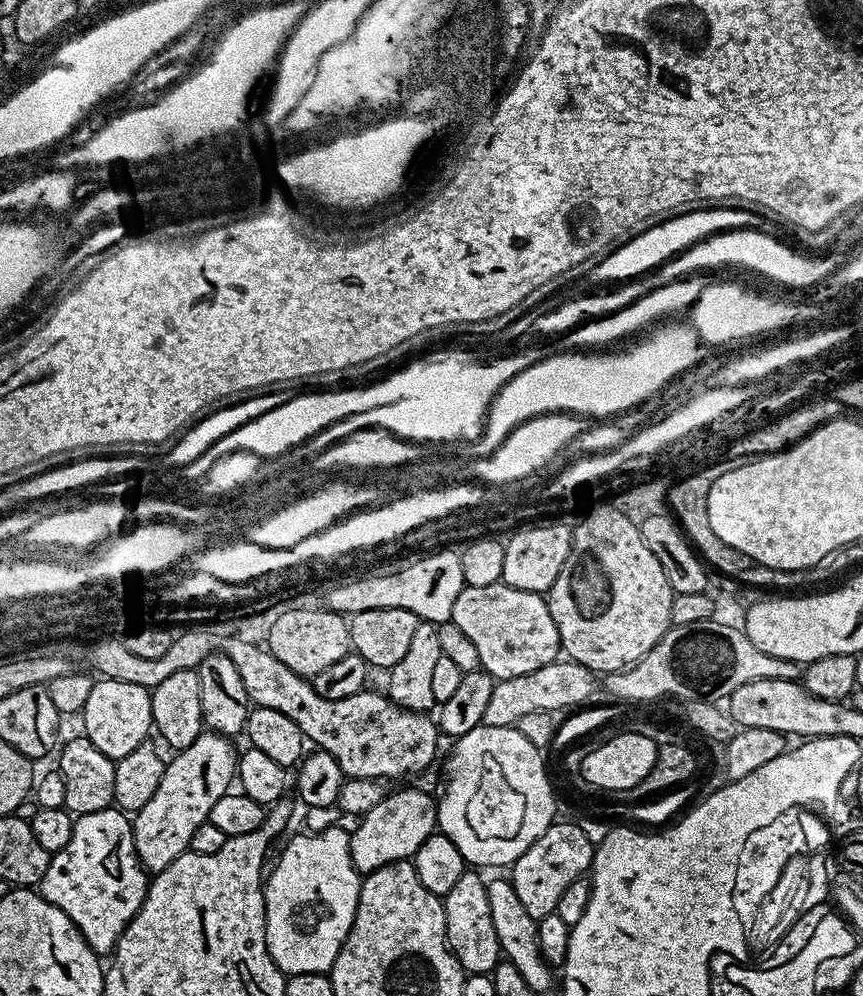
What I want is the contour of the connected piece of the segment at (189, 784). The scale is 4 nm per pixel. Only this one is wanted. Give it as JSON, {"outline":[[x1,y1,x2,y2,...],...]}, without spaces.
{"outline":[[204,730,190,746,179,749,173,760,164,765,162,782,154,790,154,798,146,802,132,820,132,837,136,843,136,855,149,873,166,870,174,858,189,851,194,830,208,823,214,802,222,798,233,787,238,763,237,749,232,749,233,741,219,732]]}

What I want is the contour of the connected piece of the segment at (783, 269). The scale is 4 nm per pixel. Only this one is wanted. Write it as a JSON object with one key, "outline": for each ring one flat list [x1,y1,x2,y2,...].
{"outline":[[750,228,729,229,726,232,716,233,715,236,705,237,693,243,691,248,679,253,675,259,661,263,659,271,656,273,654,286,667,287,684,270,714,266,723,260,752,265,759,271,767,272,768,275,777,276,777,279,787,280,793,284,811,283,820,279,820,276,823,275,823,264,816,260,812,262,810,259,792,252,786,245,778,241,777,237,768,236]]}

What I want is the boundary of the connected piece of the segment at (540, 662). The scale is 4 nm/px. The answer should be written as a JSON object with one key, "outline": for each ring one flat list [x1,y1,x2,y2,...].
{"outline":[[503,582,488,586,465,586,458,594,458,602,454,602,451,623,456,624,458,626,458,630,462,630,462,634,466,634,466,638,470,638,470,642,474,642,474,646,478,646,480,668,485,672,489,672,497,681,517,678,518,675,530,674,531,671,538,670,539,667,546,666,548,663,556,662,562,652,560,639,558,638,558,626,554,626,554,618,550,618,550,610,548,609,547,599,545,599,545,597,539,592,514,590,509,584,505,584]]}

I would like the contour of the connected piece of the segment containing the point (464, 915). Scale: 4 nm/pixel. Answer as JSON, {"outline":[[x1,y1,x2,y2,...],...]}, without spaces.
{"outline":[[466,870,454,890,444,897,444,917,446,918,446,938,448,947,456,956,456,961,468,974,490,974,501,963,502,953,498,934,494,934,494,921,490,916,490,898,485,877,479,871]]}

